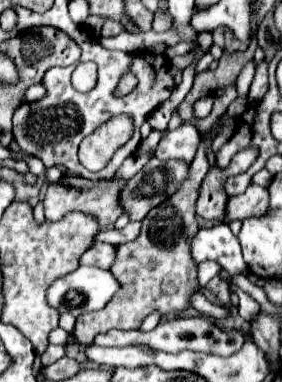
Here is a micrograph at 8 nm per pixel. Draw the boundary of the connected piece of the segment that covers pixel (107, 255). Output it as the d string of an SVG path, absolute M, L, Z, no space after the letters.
M95 243L95 247L85 251L81 265L95 265L101 269L111 269L111 265L115 263L115 249L117 247L111 243Z

